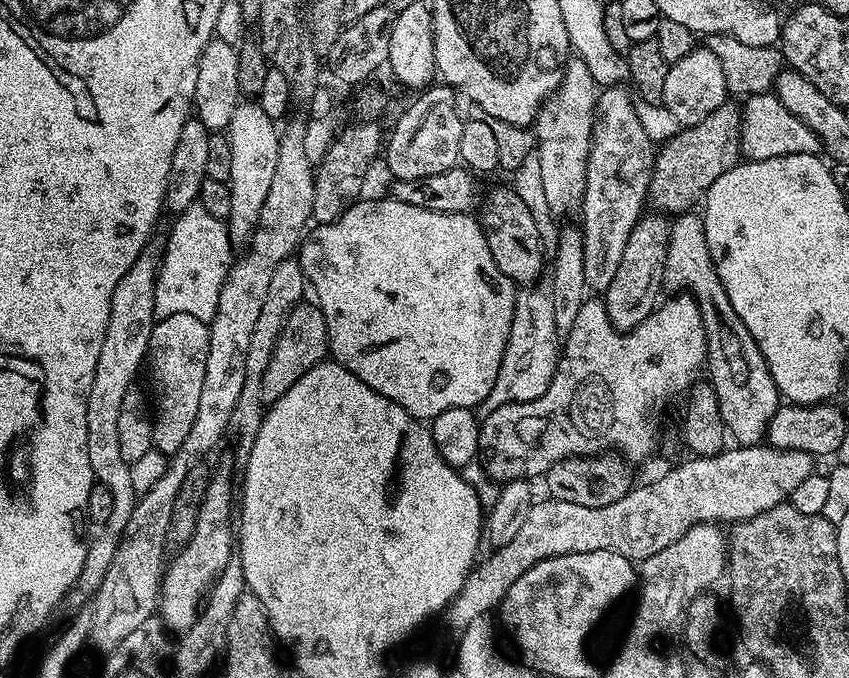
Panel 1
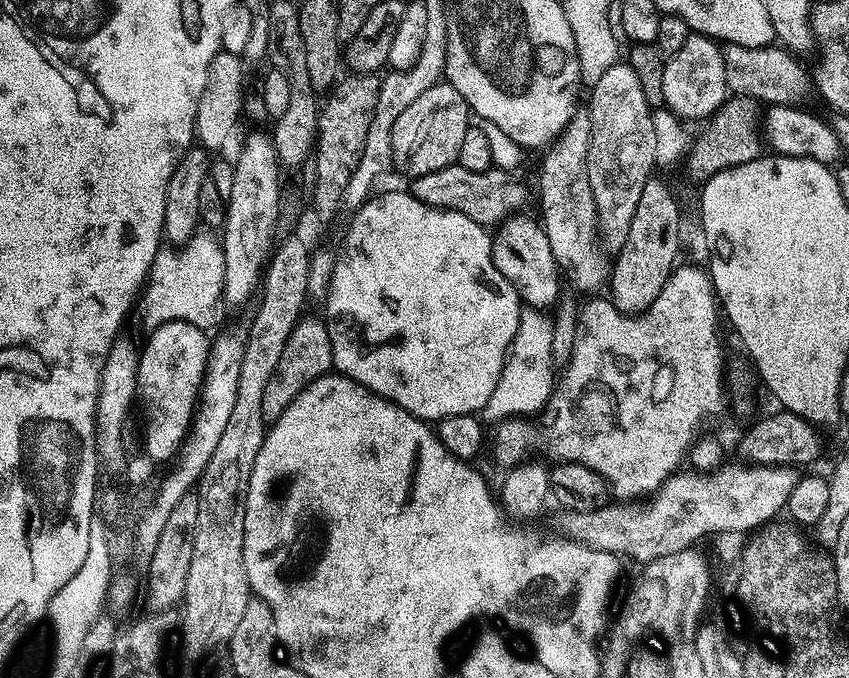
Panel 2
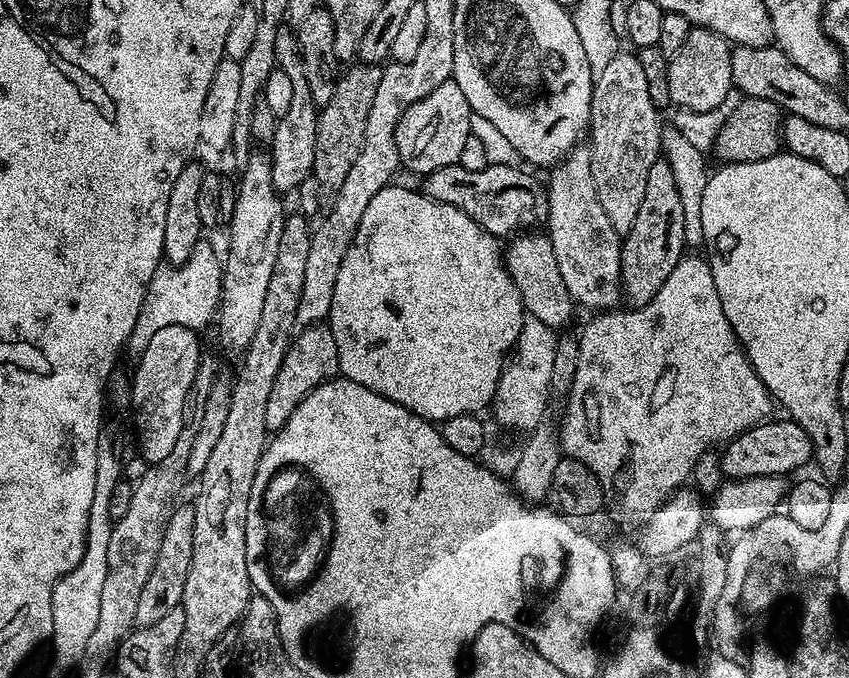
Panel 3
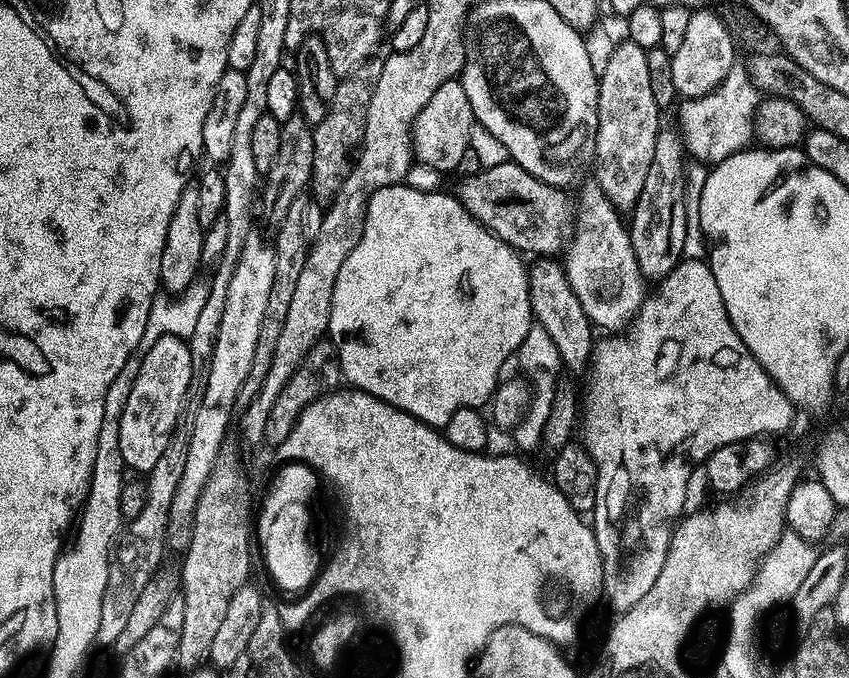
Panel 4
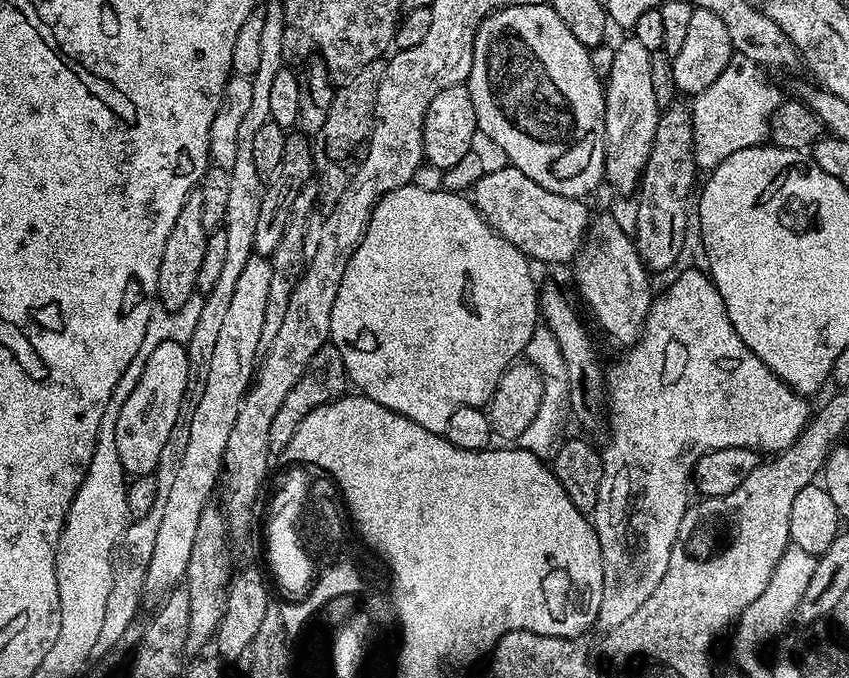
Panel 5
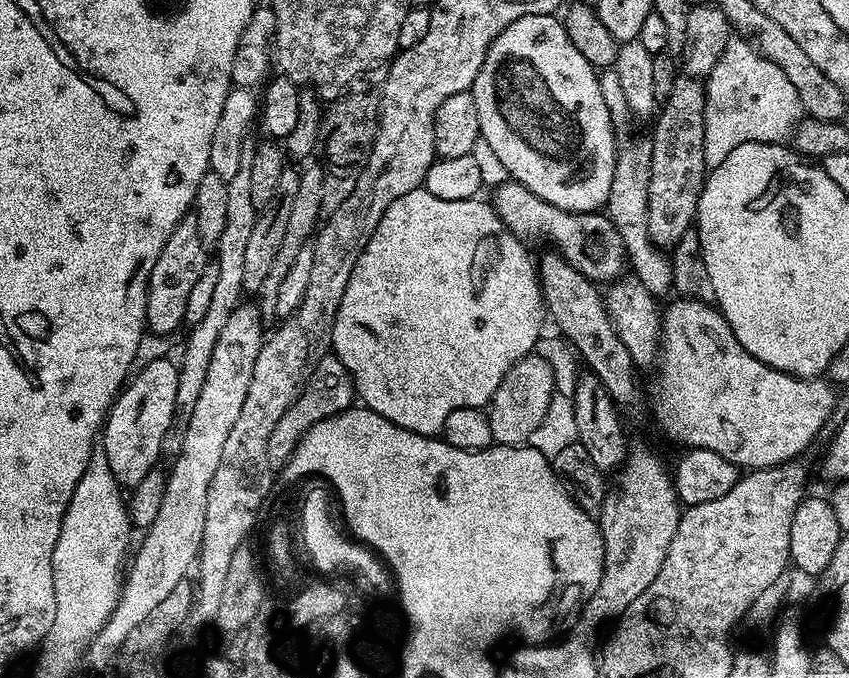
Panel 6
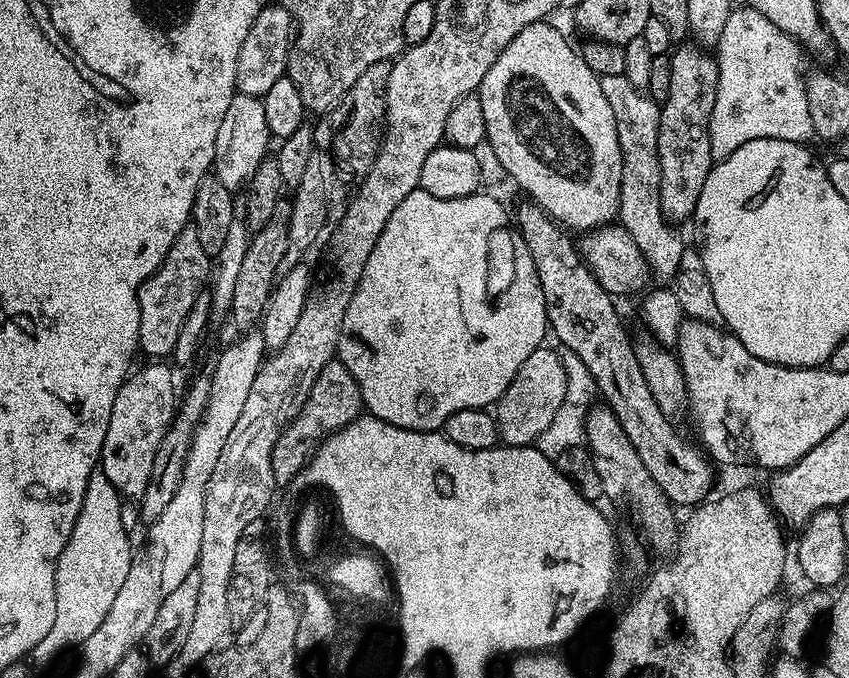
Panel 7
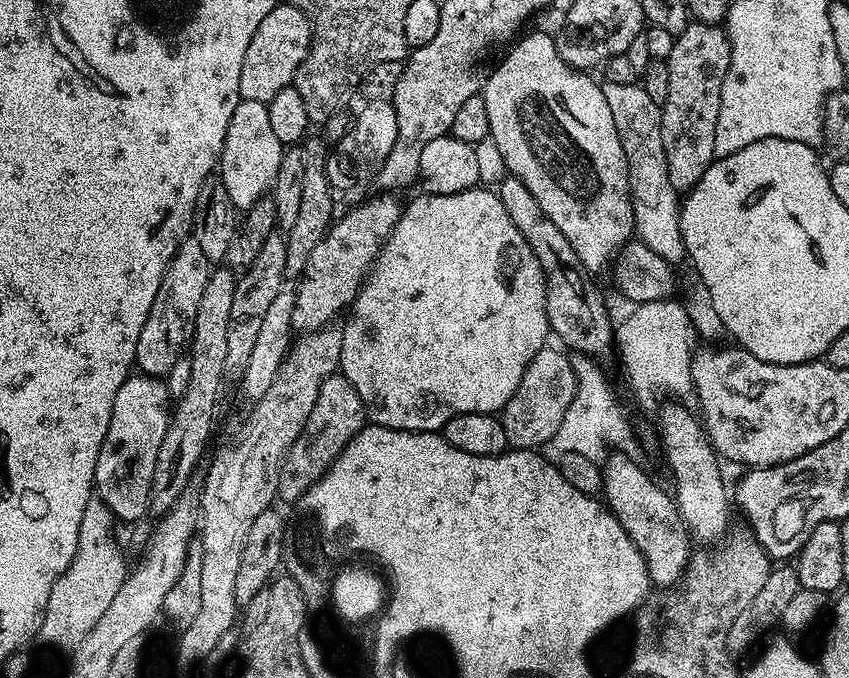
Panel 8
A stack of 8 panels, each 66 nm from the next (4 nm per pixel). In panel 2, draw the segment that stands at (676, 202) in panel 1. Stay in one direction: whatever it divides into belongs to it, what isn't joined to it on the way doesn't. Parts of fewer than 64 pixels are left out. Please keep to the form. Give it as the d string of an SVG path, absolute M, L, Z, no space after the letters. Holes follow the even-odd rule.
M729 95L721 108L707 117L704 126L700 137L691 141L682 164L690 179L703 182L722 170L754 162L761 156L762 108L754 98Z

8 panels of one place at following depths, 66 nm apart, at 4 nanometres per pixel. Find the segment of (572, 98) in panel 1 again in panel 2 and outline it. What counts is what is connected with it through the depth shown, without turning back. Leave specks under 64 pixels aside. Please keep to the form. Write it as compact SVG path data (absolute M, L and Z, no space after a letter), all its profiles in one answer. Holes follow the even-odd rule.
M584 110L572 113L572 120L548 145L540 164L540 220L544 225L550 248L557 264L572 280L571 285L581 293L591 288L605 287L610 266L600 253L594 193L587 174L587 154L590 151L591 118Z

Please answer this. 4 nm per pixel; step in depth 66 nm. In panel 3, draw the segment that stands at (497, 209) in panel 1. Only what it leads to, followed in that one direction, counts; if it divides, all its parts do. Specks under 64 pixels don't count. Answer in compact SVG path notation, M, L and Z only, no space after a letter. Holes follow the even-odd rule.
M524 230L513 235L507 241L502 252L504 268L510 274L514 286L524 303L524 311L529 316L546 322L554 330L564 330L572 320L574 301L566 284L562 280L562 273L558 268L558 261L554 256L554 248L547 235L536 230Z

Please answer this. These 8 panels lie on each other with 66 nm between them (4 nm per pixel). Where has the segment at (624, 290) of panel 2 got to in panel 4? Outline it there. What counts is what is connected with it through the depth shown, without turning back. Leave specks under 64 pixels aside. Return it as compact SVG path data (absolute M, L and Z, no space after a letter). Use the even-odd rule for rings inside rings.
M661 130L657 134L654 158L647 171L646 182L630 211L628 229L635 260L644 278L658 282L683 259L686 234L686 202L683 200L686 153L684 142L675 131Z

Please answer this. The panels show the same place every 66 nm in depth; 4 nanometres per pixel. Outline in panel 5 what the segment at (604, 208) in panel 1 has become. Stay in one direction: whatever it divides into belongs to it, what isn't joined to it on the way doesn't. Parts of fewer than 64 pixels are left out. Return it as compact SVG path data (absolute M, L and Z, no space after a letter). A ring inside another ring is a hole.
M628 36L619 45L615 45L612 66L604 82L604 180L622 196L631 195L639 187L640 179L644 175L645 164L653 148L657 123L660 121L661 111L655 101L654 86L650 75L651 57L650 50L633 36Z

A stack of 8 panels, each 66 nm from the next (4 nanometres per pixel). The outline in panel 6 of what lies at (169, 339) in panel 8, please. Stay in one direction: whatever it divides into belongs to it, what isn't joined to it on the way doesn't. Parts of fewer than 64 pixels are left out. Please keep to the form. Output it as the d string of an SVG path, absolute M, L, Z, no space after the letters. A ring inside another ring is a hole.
M190 214L182 217L178 226L174 226L174 234L166 238L166 246L162 246L162 254L158 254L158 262L154 262L154 270L148 279L146 328L149 333L168 336L184 324L190 290L201 277L209 259L209 253L202 246L202 238L198 238L198 218Z

